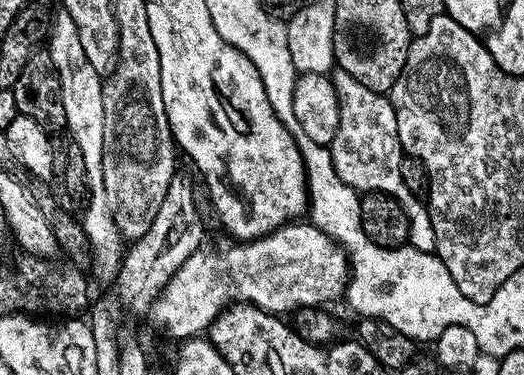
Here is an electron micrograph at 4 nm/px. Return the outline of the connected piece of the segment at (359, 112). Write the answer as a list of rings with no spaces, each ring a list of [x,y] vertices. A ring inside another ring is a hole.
[[[337,68],[332,71],[331,77],[333,80],[333,87],[335,88],[335,92],[337,93],[337,99],[339,100],[339,128],[335,132],[335,140],[333,141],[333,145],[331,147],[335,172],[339,174],[339,176],[346,182],[347,185],[353,186],[354,190],[358,192],[381,190],[385,194],[390,194],[393,198],[398,198],[399,201],[401,201],[401,203],[403,204],[403,208],[405,209],[405,211],[407,212],[407,216],[409,217],[409,242],[415,248],[418,248],[419,246],[432,246],[432,248],[436,251],[437,245],[435,244],[435,228],[431,224],[429,207],[424,201],[422,201],[422,199],[420,202],[420,200],[417,199],[411,191],[409,191],[409,186],[407,183],[405,183],[404,176],[401,175],[401,158],[403,159],[403,151],[401,148],[401,141],[399,140],[399,136],[397,135],[397,123],[395,122],[395,112],[393,111],[392,102],[389,101],[386,95],[376,94],[371,88],[367,88],[363,84],[359,84],[359,80],[355,80],[355,76],[351,76],[351,72],[343,72],[342,70],[340,70],[340,68]]]

